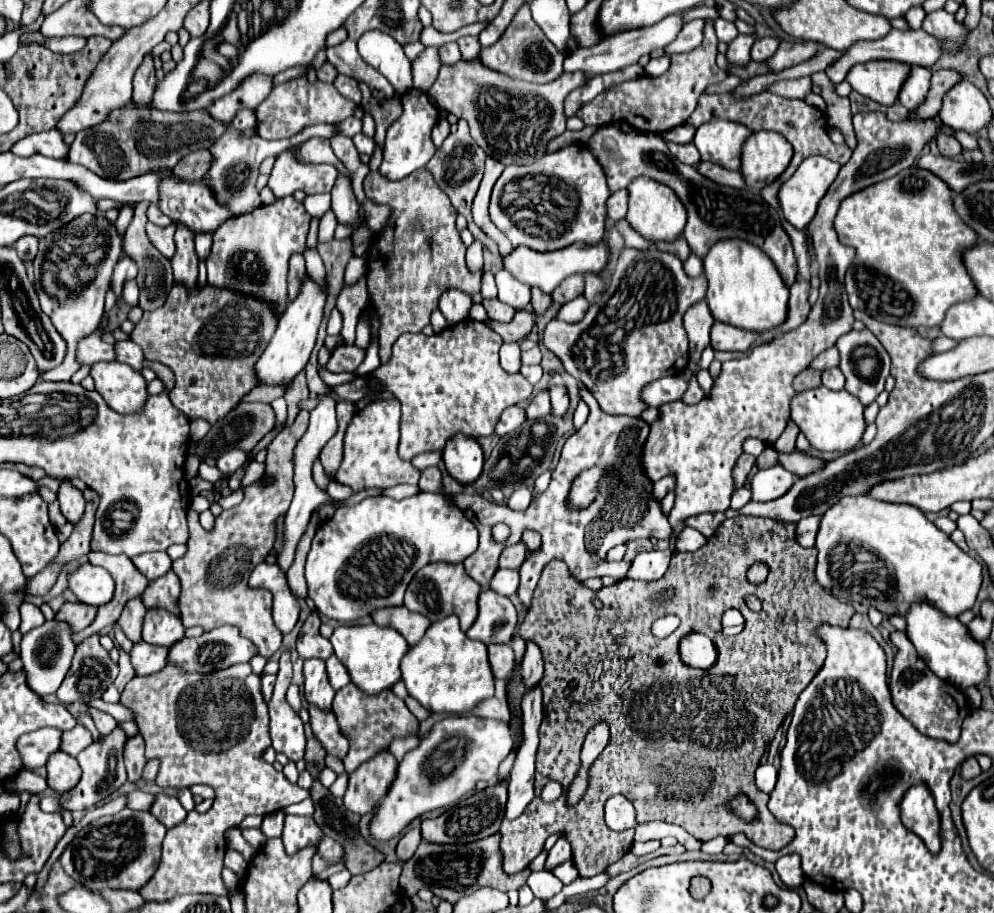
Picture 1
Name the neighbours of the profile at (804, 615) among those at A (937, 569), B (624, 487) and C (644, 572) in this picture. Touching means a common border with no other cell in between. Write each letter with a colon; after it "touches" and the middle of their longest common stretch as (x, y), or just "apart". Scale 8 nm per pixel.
A: touches (818, 582)
B: touches (544, 568)
C: touches (652, 581)

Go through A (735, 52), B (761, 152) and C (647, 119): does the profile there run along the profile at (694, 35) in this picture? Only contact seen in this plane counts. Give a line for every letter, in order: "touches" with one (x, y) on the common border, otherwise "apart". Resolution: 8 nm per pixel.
A: apart
B: apart
C: touches (695, 47)

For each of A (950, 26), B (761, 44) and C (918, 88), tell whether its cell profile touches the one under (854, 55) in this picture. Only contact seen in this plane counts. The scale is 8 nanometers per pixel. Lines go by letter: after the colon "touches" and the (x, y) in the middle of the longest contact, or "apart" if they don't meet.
A: touches (935, 37)
B: apart
C: touches (921, 65)

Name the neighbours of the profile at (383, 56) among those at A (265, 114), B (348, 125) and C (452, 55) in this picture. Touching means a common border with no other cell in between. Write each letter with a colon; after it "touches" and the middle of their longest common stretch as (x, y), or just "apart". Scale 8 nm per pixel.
A: apart
B: apart
C: apart

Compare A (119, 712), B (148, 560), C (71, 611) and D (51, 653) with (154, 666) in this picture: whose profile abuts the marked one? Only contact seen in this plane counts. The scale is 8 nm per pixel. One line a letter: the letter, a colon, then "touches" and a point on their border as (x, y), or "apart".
A: apart
B: apart
C: apart
D: apart

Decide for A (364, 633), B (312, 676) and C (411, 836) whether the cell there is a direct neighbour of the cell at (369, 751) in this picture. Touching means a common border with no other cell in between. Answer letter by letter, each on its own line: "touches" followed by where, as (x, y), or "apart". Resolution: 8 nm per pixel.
A: touches (366, 692)
B: touches (333, 699)
C: apart

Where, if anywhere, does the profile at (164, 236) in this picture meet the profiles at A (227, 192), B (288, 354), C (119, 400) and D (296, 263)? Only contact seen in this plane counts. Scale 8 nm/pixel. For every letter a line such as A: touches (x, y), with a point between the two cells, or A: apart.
A: apart
B: apart
C: apart
D: apart

